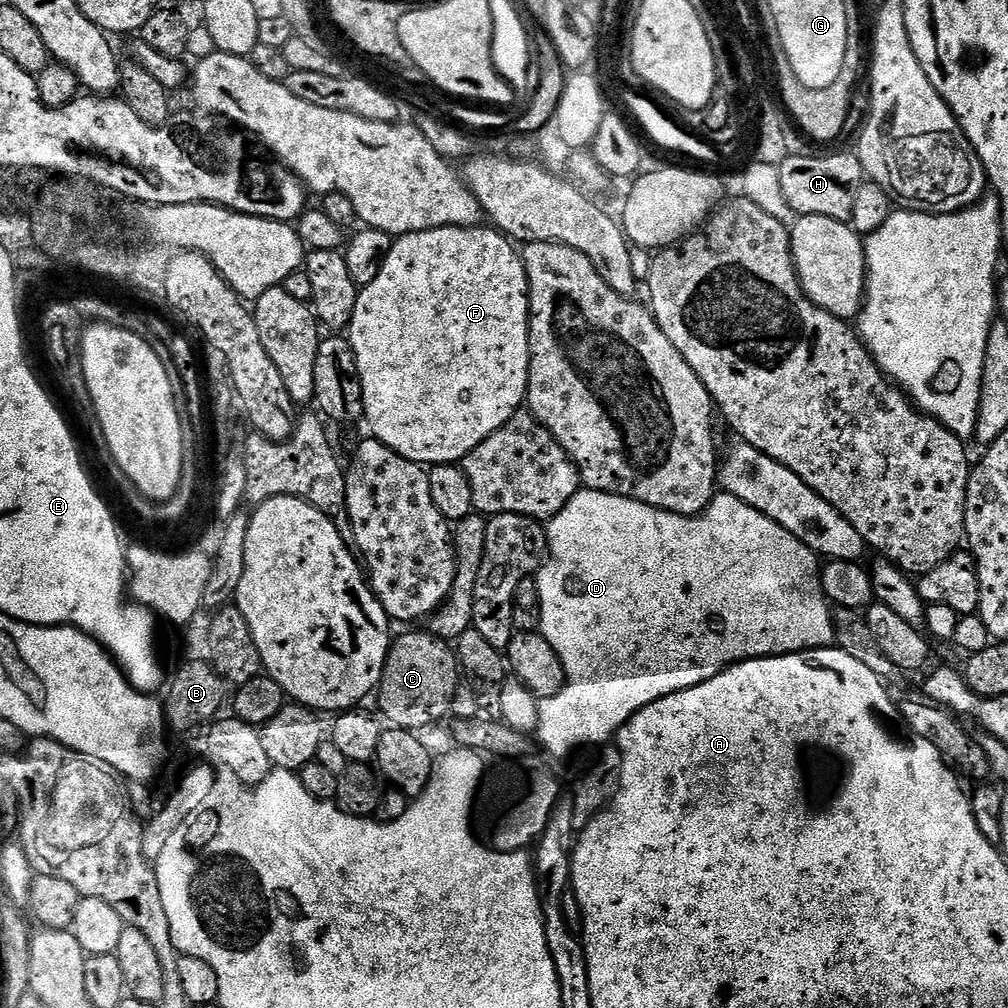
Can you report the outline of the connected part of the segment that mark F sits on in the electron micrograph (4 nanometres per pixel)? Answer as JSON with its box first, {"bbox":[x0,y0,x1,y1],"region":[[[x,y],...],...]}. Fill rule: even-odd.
{"bbox":[346,227,530,466],"region":[[[495,227],[475,228],[435,228],[411,232],[393,239],[390,254],[378,270],[378,278],[370,286],[359,289],[354,318],[346,329],[346,339],[352,345],[358,366],[358,378],[364,399],[363,419],[368,420],[368,428],[373,437],[396,451],[404,459],[421,466],[456,464],[463,461],[474,446],[478,446],[490,434],[494,434],[515,412],[521,411],[528,395],[528,367],[530,366],[530,338],[528,337],[528,275],[517,245]]]}

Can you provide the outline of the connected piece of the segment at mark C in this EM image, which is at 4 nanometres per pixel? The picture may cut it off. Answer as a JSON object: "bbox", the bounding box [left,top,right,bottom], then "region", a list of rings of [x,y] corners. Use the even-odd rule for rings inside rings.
{"bbox":[378,630,462,730],"region":[[[427,630],[397,635],[388,649],[378,697],[383,719],[397,729],[419,730],[436,724],[452,710],[455,688],[462,681],[456,653],[445,641]]]}

